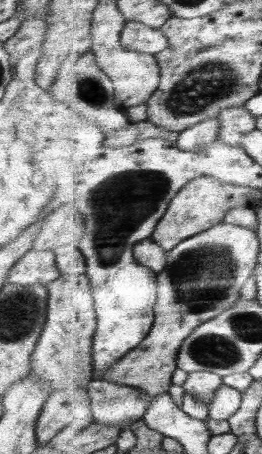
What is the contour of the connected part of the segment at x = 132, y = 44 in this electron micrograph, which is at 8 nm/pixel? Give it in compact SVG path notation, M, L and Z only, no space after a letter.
M129 21L122 32L122 39L126 49L156 55L170 48L171 44L164 30L141 21Z

